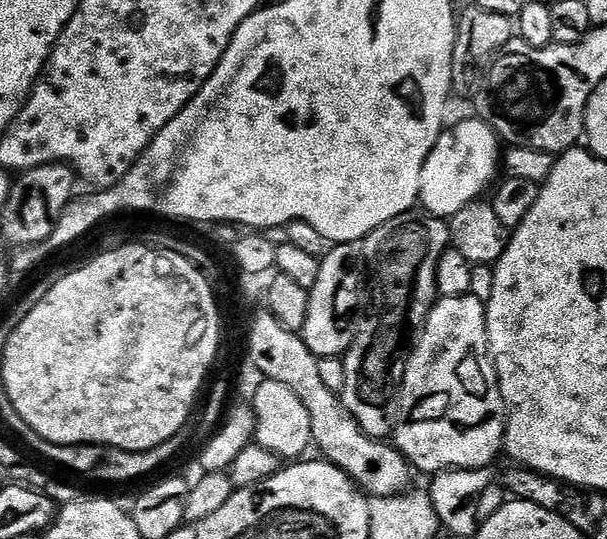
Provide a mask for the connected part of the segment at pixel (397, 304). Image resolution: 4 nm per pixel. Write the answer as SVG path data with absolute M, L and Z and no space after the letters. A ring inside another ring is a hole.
M426 212L402 214L367 235L361 243L361 258L369 279L369 302L367 319L358 323L353 344L342 355L345 364L345 388L341 395L345 408L357 420L357 424L370 438L386 439L395 429L395 416L399 391L403 389L403 377L407 356L413 349L411 322L422 323L437 301L437 264L451 246L451 228L444 219Z

